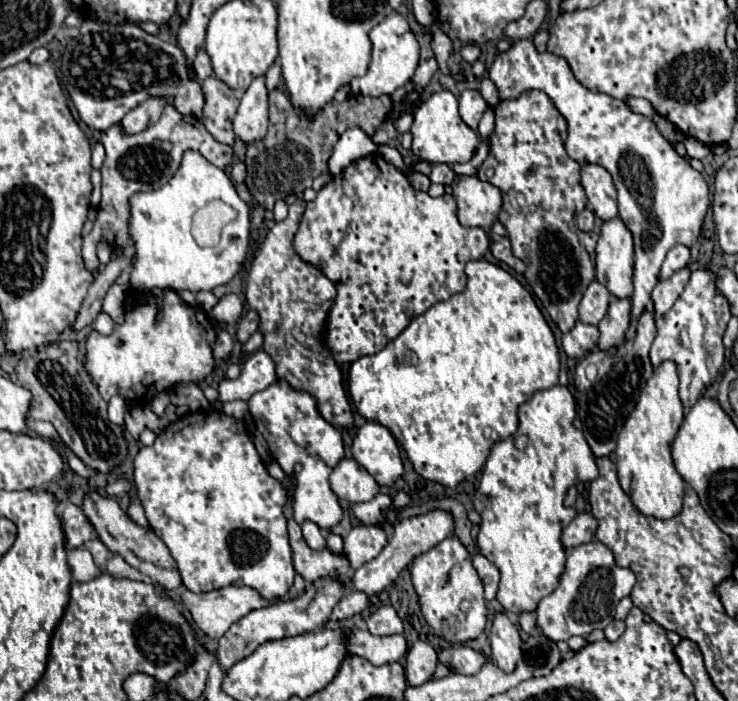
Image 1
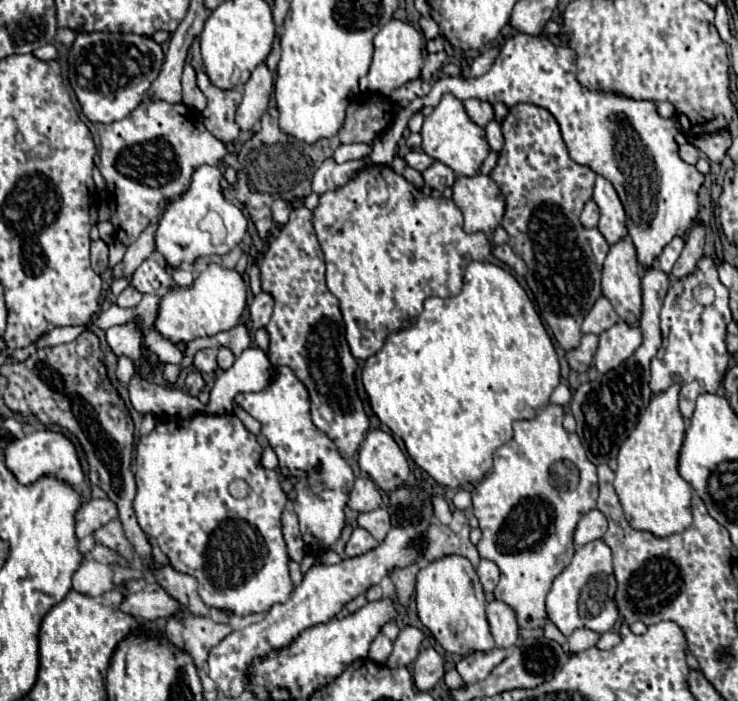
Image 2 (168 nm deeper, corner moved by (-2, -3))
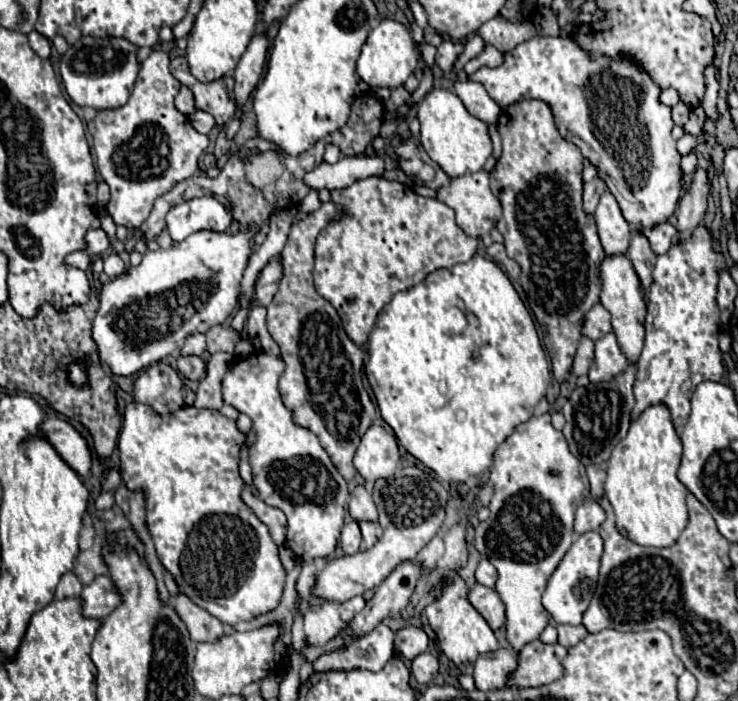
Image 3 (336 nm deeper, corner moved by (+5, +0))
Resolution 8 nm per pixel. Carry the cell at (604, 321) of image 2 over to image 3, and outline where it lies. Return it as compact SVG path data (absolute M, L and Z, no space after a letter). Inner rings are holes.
M598 303L594 305L594 309L584 317L584 329L582 335L590 337L590 339L600 339L602 335L610 333L612 325L610 325L610 313Z

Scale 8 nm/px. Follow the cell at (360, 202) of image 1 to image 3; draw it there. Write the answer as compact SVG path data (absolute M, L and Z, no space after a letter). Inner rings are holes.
M368 177L356 181L346 189L332 191L332 201L344 205L346 213L340 221L330 223L326 229L322 229L316 239L314 287L318 295L330 301L332 307L338 311L348 337L356 345L364 345L368 341L376 315L398 291L414 287L436 269L466 263L476 253L478 241L468 237L456 225L454 211L448 205L440 203L438 199L426 199L422 195L416 195L410 187L398 181L388 181L384 177Z

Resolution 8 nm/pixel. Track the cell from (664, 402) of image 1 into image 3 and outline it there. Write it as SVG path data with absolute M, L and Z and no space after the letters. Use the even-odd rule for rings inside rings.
M666 405L648 407L636 421L632 421L628 435L612 451L612 457L608 461L608 477L604 483L604 491L614 509L618 531L630 541L634 541L636 545L670 547L678 541L680 533L688 523L688 509L684 501L688 489L676 477L680 455L682 455L682 443L674 431L670 411L666 409Z

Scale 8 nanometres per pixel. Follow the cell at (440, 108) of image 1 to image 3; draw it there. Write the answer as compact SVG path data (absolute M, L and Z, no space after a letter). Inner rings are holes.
M432 89L418 103L418 119L420 119L420 141L424 151L436 161L448 177L460 177L466 171L480 171L486 159L492 155L492 141L488 133L488 125L476 117L472 117L460 97L452 91Z

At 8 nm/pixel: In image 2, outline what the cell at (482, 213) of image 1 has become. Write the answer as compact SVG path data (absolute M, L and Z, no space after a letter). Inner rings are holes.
M483 174L459 176L453 184L453 200L463 212L465 232L485 232L491 238L505 212L505 198L497 184Z

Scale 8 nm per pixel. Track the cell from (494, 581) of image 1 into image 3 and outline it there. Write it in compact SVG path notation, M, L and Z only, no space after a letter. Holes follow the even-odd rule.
M484 557L484 559L480 561L478 569L476 569L476 579L478 579L478 583L480 583L480 585L486 585L486 587L494 587L496 577L498 577L496 567Z

